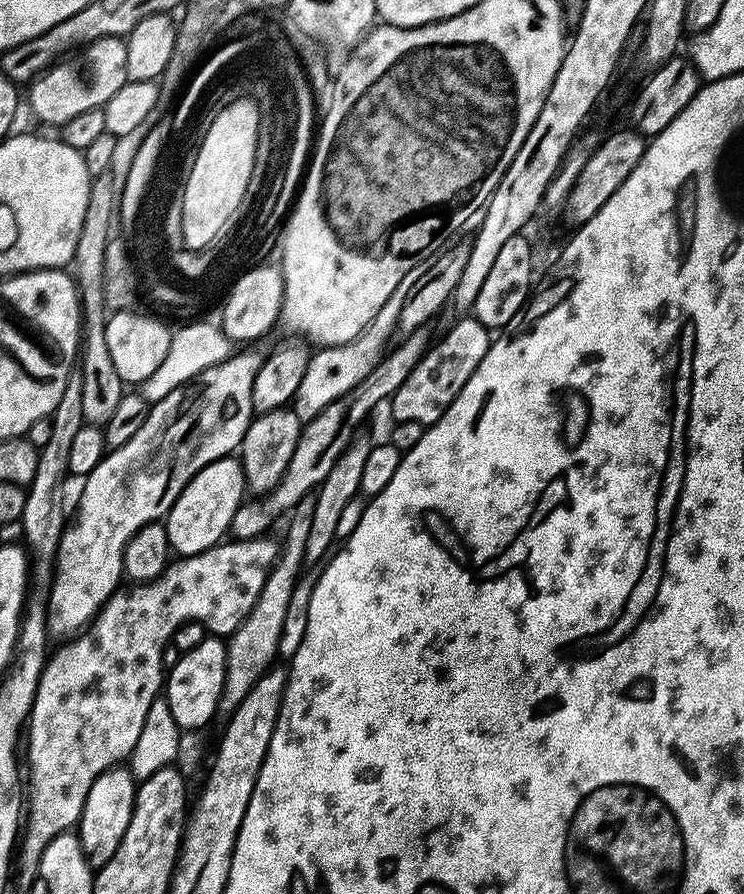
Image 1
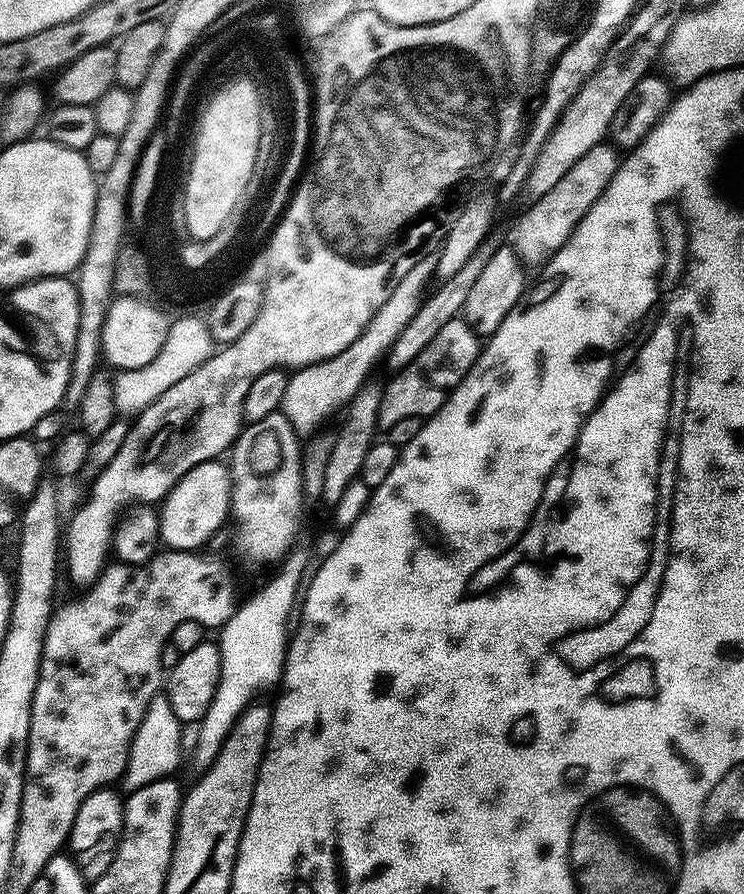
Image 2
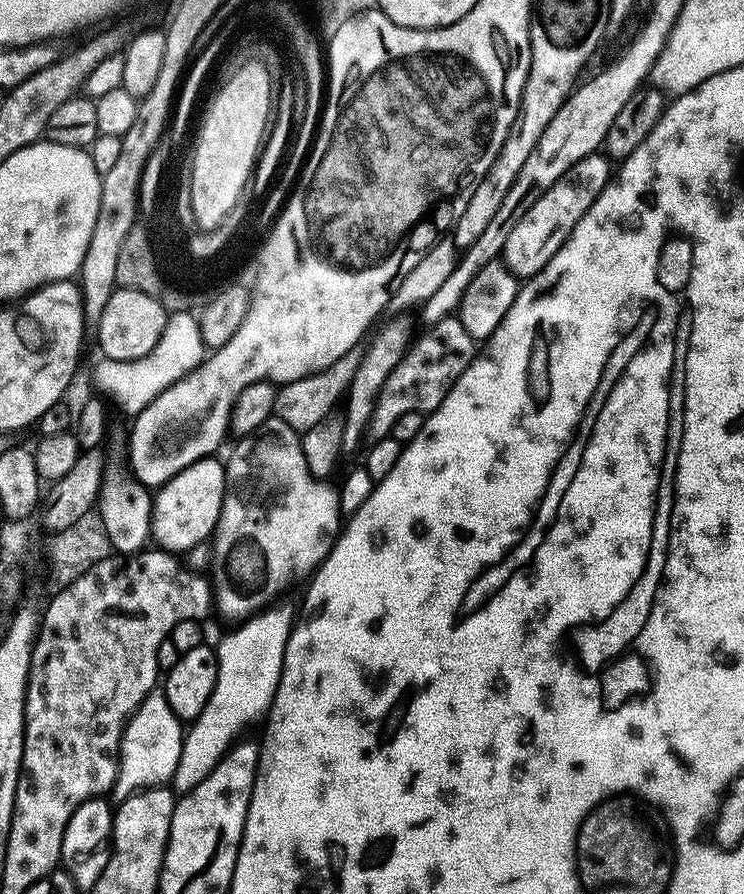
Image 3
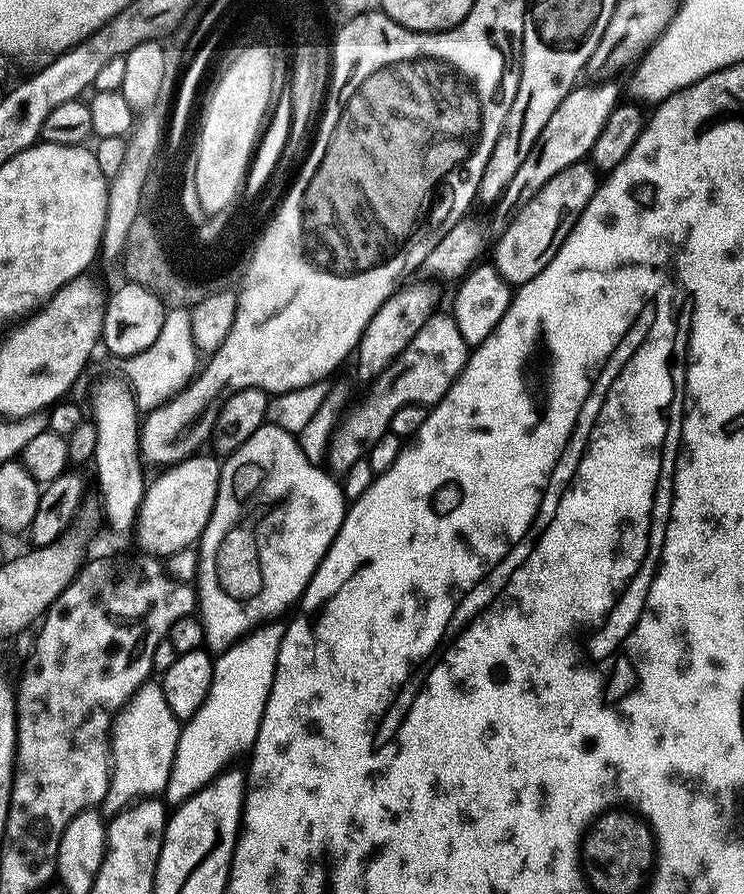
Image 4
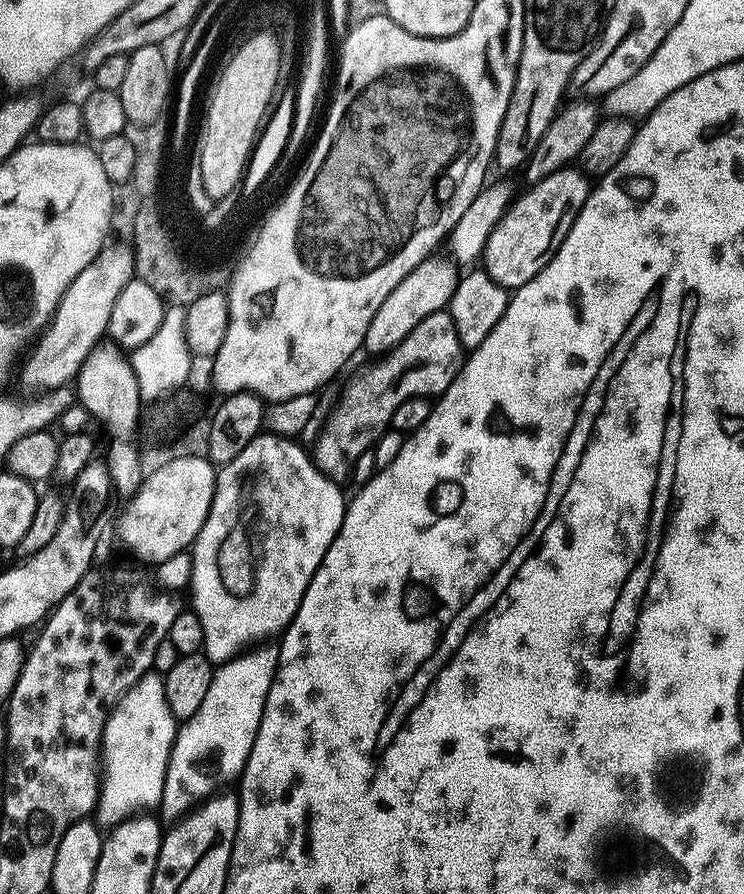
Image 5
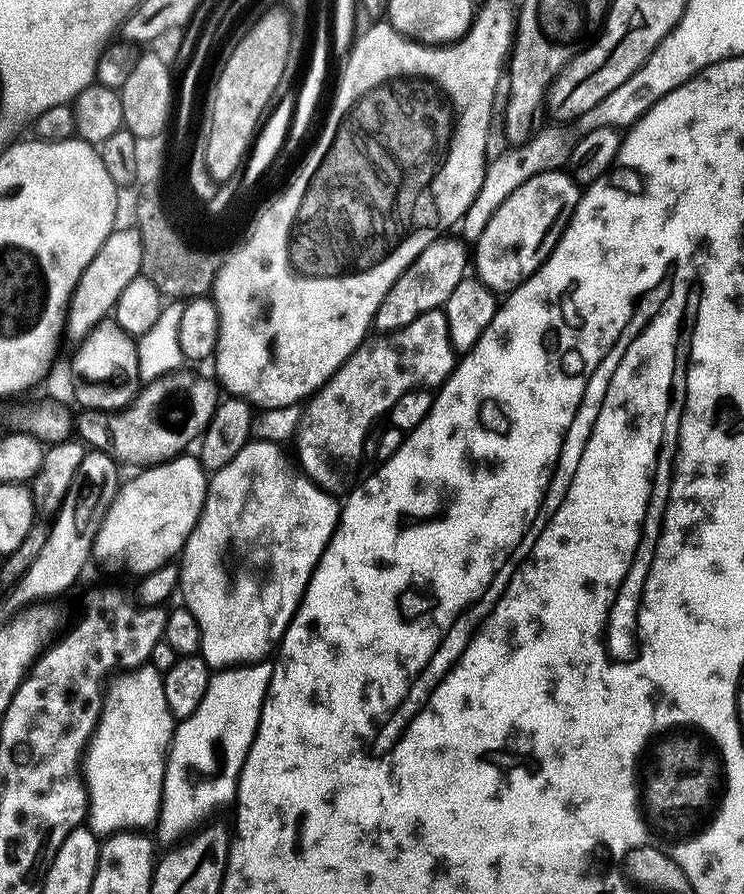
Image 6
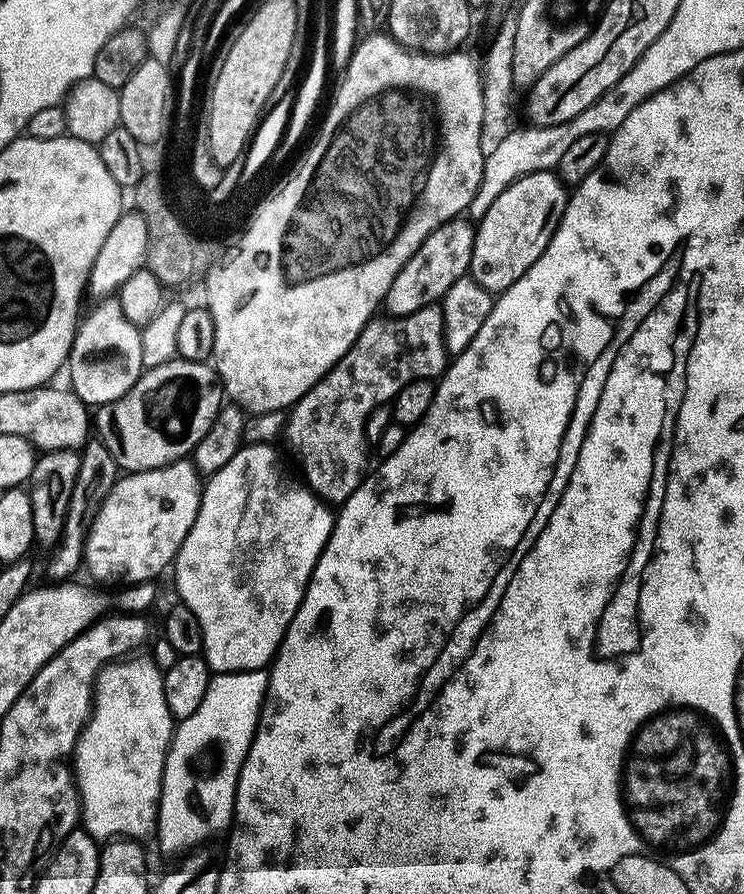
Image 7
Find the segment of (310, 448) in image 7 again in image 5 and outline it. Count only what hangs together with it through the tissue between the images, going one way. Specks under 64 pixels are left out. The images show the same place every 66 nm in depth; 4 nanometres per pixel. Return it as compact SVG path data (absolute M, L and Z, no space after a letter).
M447 310L430 314L430 318L422 318L422 322L406 334L397 348L381 355L373 368L366 369L361 376L345 383L340 400L314 443L317 470L330 480L344 482L352 467L359 462L360 455L364 451L365 455L389 431L394 410L398 410L406 398L441 396L460 373L465 356L466 349L460 345L458 330L454 330L452 315Z

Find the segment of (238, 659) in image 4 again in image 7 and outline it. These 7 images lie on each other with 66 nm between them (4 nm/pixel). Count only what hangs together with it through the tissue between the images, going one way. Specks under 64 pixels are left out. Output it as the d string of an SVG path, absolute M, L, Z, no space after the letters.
M255 668L249 672L222 672L213 675L210 686L206 686L206 698L202 698L198 710L194 710L194 714L190 714L190 718L179 721L175 725L172 733L172 744L168 747L168 757L164 759L164 777L162 778L162 786L160 787L160 807L156 814L156 826L154 829L154 837L160 843L160 848L164 852L180 852L187 853L189 850L195 849L203 840L229 827L234 819L236 810L236 783L240 777L240 771L244 765L246 754L252 745L252 739L256 733L256 723L260 717L260 709L263 705L265 696L268 695L268 672L264 668Z

